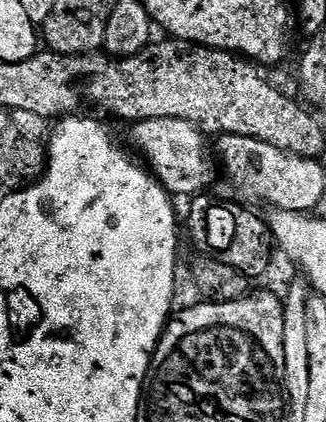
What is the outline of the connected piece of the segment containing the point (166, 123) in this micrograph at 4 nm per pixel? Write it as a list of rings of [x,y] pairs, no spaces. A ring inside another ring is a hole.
[[[152,117],[133,124],[132,131],[138,146],[137,154],[171,196],[194,195],[213,185],[216,159],[211,148],[210,151],[206,148],[207,136],[197,123],[189,123],[180,117]]]

